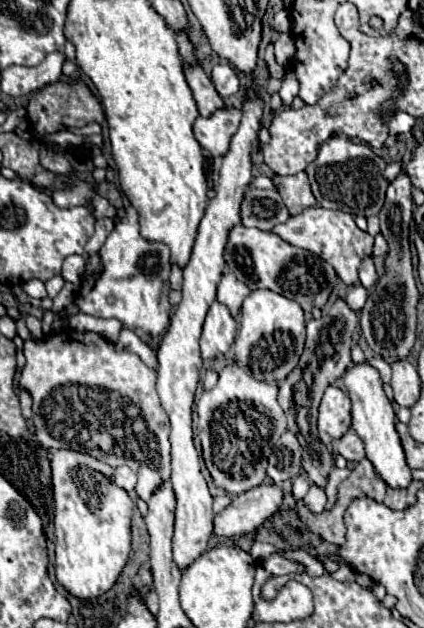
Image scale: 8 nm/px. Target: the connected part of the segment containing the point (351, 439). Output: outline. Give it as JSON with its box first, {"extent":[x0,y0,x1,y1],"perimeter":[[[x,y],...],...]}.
{"extent":[333,429,365,461],"perimeter":[[[349,429],[339,441],[335,441],[333,445],[335,453],[339,453],[341,457],[345,457],[347,461],[361,461],[365,457],[365,451],[363,451],[363,443],[361,439],[357,437],[357,433],[353,429]]]}

